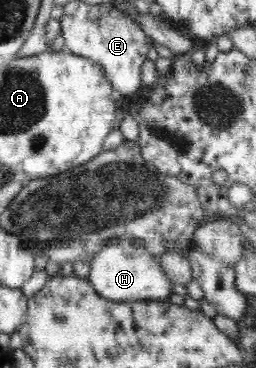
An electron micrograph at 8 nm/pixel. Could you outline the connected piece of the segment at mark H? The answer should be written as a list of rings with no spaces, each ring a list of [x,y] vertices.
[[[111,237],[97,253],[87,261],[90,275],[87,281],[104,298],[120,302],[135,300],[168,299],[173,293],[173,282],[163,272],[161,264],[147,248],[135,247],[129,237]]]

